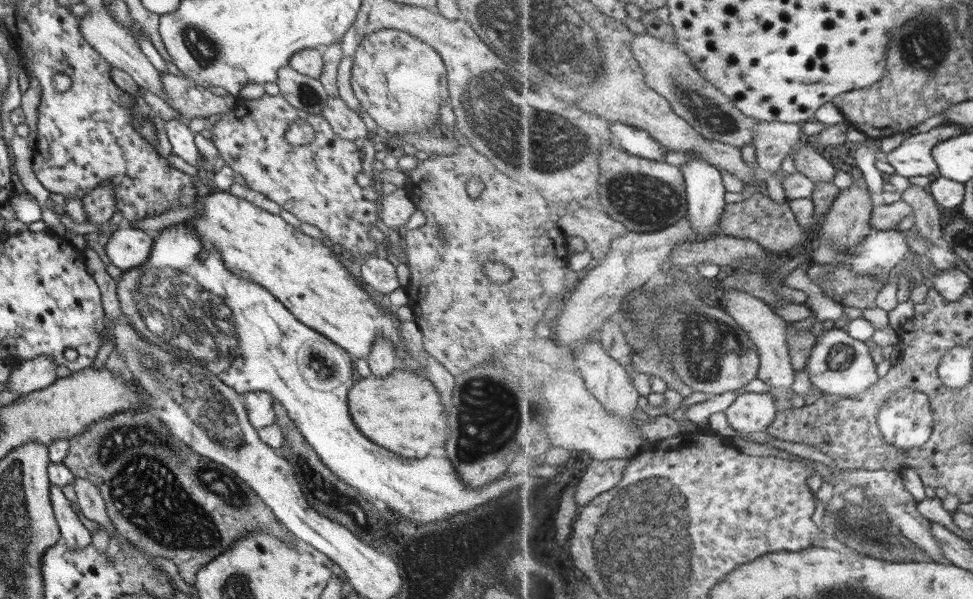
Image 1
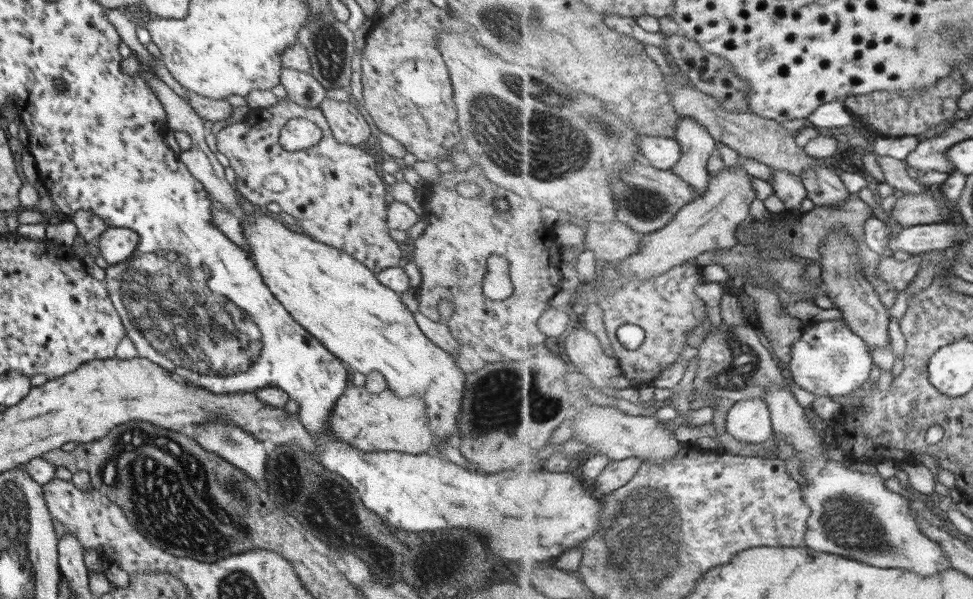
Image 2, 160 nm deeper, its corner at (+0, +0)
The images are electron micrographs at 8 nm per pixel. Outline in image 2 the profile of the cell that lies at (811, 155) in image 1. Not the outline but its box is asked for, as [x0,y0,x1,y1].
[802,166,851,206]

